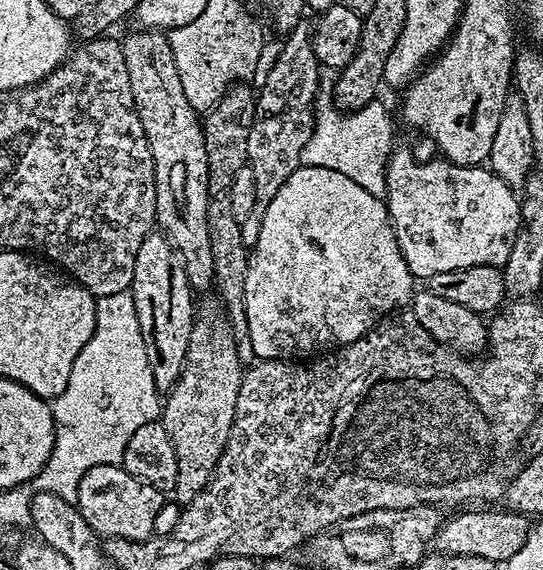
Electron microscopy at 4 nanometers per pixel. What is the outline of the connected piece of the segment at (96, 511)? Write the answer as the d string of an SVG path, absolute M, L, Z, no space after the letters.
M102 464L93 466L81 478L79 487L79 503L77 505L81 518L89 522L89 526L100 538L125 538L126 540L148 540L155 535L153 522L157 519L157 510L165 502L164 493L159 492L153 486L145 486L145 482L137 482L133 474L126 472L119 464Z

